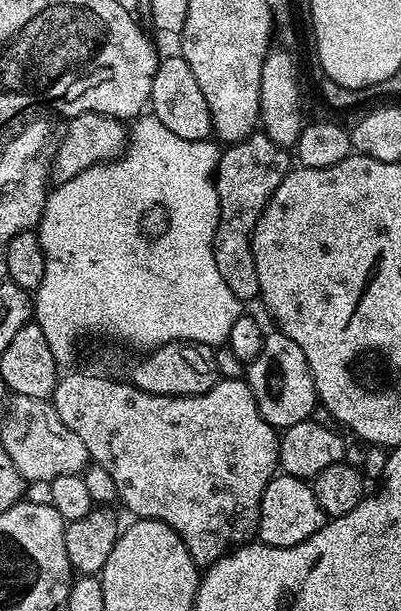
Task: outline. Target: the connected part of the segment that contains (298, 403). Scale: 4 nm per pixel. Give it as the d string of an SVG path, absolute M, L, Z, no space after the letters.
M280 331L266 332L259 355L255 355L255 359L248 362L247 380L255 395L259 415L263 415L263 419L267 419L267 423L271 423L278 431L287 430L295 423L308 421L312 408L318 403L311 367L307 367L307 358L303 356L303 351L299 351L295 339Z

